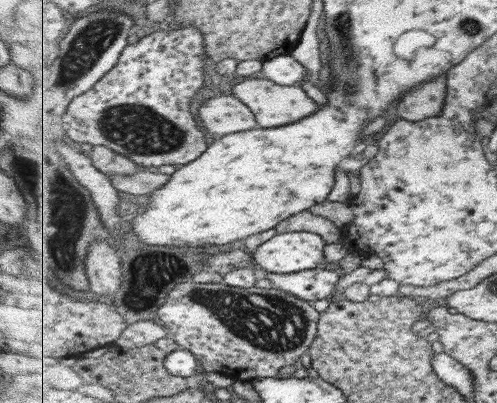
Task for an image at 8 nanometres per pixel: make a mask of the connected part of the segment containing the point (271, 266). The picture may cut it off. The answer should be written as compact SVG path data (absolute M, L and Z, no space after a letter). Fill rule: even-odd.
M314 232L277 234L252 252L257 268L290 274L326 265L326 240Z

